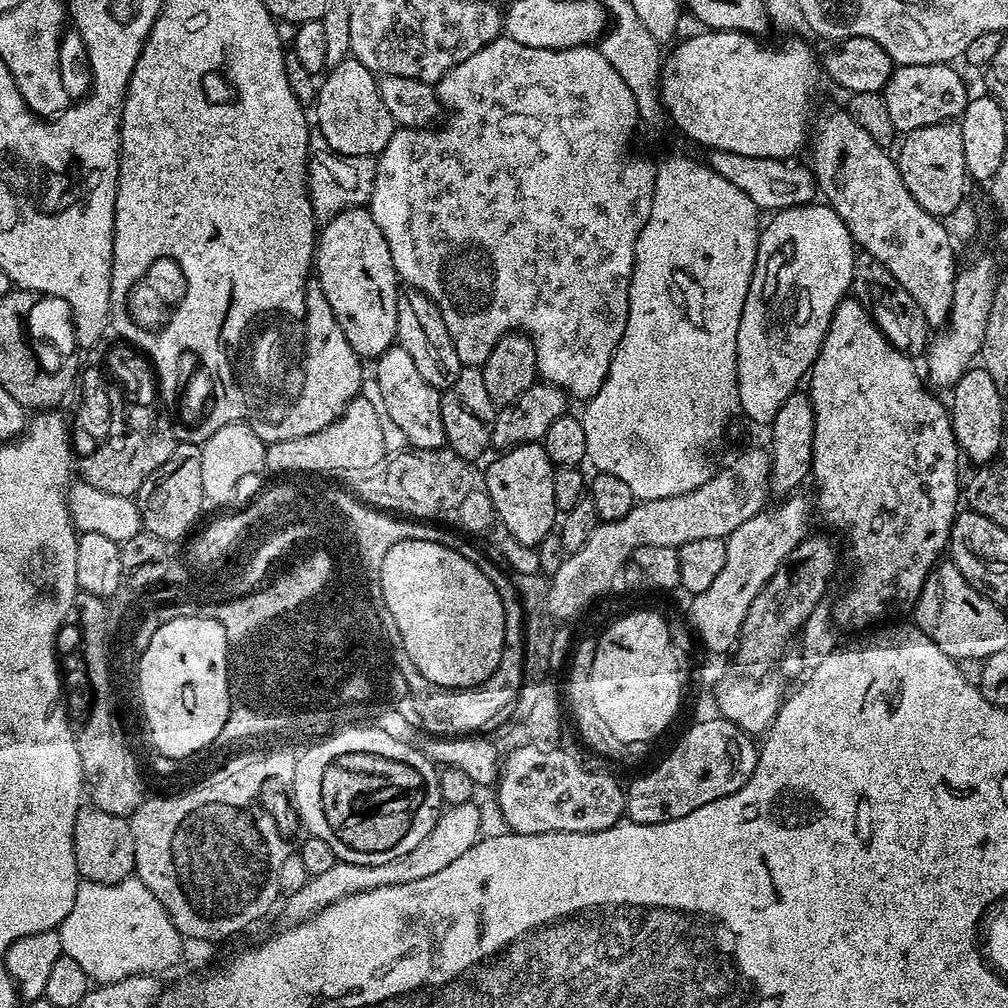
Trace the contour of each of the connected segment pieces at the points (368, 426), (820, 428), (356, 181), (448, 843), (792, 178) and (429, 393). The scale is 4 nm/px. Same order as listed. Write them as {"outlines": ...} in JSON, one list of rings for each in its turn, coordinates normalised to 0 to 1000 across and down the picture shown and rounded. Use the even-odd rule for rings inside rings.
{"outlines":[[[[359,392],[346,399],[343,407],[327,423],[300,435],[288,435],[266,440],[262,446],[262,462],[268,469],[308,470],[304,468],[338,468],[344,470],[351,466],[363,466],[381,453],[376,407]]],[[[846,296],[837,297],[836,300],[833,301],[833,303],[827,308],[827,315],[823,315],[823,323],[817,332],[817,338],[813,344],[813,349],[812,352],[810,352],[810,358],[806,360],[806,368],[800,377],[800,388],[802,394],[804,395],[804,399],[806,400],[806,406],[808,407],[808,440],[806,446],[806,471],[804,476],[805,479],[810,479],[810,496],[808,492],[809,511],[811,513],[813,511],[813,516],[818,520],[819,523],[826,524],[826,526],[829,527],[831,531],[837,532],[837,540],[839,543],[841,543],[841,552],[843,555],[845,555],[845,563],[847,566],[849,566],[849,568],[847,568],[845,571],[845,576],[843,576],[841,579],[841,584],[839,584],[838,587],[830,593],[829,599],[826,598],[824,600],[825,614],[827,616],[828,622],[833,625],[836,625],[836,623],[857,623],[856,625],[861,625],[866,621],[872,620],[874,617],[885,613],[880,613],[880,611],[885,611],[888,609],[888,607],[897,607],[900,605],[900,603],[902,606],[902,604],[908,600],[911,592],[913,592],[913,586],[919,577],[919,573],[922,571],[922,569],[924,569],[926,563],[928,563],[930,560],[934,559],[936,552],[933,551],[935,551],[936,548],[938,551],[938,545],[941,543],[944,534],[944,519],[948,516],[950,511],[950,503],[948,504],[948,499],[953,499],[954,496],[954,472],[952,476],[952,456],[954,457],[954,449],[952,443],[950,443],[948,440],[948,436],[946,435],[944,415],[941,406],[938,404],[938,398],[936,401],[936,399],[928,393],[928,391],[930,392],[928,388],[925,388],[925,390],[920,389],[920,387],[917,386],[918,378],[915,376],[915,373],[915,378],[913,378],[913,373],[911,370],[909,370],[908,363],[905,362],[908,361],[906,354],[898,353],[896,349],[890,347],[890,345],[885,342],[883,338],[880,337],[877,332],[875,332],[875,330],[873,330],[873,324],[871,324],[869,320],[865,318],[865,312],[861,309],[860,305],[858,305],[858,303],[854,301],[852,297],[849,297],[850,299],[845,297]]],[[[316,129],[306,132],[306,195],[314,219],[330,218],[339,208],[364,203],[371,188],[373,159],[367,155],[340,155],[329,150]]],[[[471,796],[467,798],[450,798],[441,801],[437,811],[431,815],[427,827],[407,843],[399,851],[391,855],[383,855],[375,859],[355,859],[354,857],[343,857],[334,855],[322,863],[320,867],[307,869],[300,883],[295,883],[284,889],[281,894],[282,909],[286,915],[297,915],[306,913],[312,907],[315,907],[323,899],[335,895],[344,889],[350,889],[356,885],[366,885],[375,879],[395,879],[403,875],[415,875],[415,871],[427,871],[427,867],[435,867],[446,855],[452,854],[455,849],[462,847],[466,839],[470,839],[477,832],[476,820],[474,819],[474,800]]],[[[703,150],[700,155],[702,166],[706,167],[720,181],[728,181],[744,200],[752,208],[762,212],[775,210],[777,206],[787,206],[797,202],[807,201],[811,197],[812,188],[810,186],[809,174],[801,162],[789,163],[789,158],[769,159],[768,157],[744,157],[736,153],[724,153],[723,151]]],[[[395,339],[379,352],[372,354],[371,361],[371,373],[379,390],[380,405],[402,431],[404,439],[419,448],[431,448],[434,444],[441,443],[437,402],[438,386],[427,383],[427,379],[423,379],[423,375],[415,371],[411,355],[407,355],[407,351],[403,351],[403,347]]]]}

